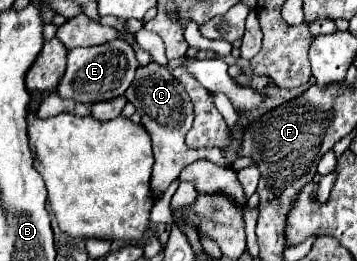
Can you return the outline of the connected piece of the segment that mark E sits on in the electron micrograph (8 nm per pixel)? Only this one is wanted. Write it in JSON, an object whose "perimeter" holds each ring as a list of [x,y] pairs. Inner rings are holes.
{"perimeter":[[[114,40],[102,46],[92,46],[92,48],[74,48],[68,52],[68,64],[66,72],[60,78],[56,92],[64,100],[74,100],[74,102],[84,102],[84,104],[96,104],[102,100],[112,100],[118,98],[126,92],[130,86],[134,72],[138,68],[134,50],[130,44],[124,40]]]}

